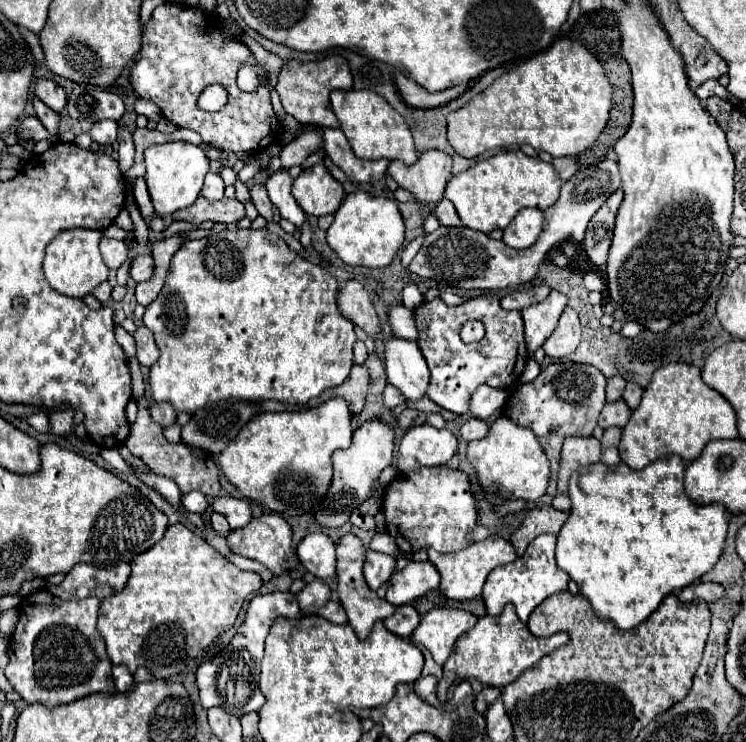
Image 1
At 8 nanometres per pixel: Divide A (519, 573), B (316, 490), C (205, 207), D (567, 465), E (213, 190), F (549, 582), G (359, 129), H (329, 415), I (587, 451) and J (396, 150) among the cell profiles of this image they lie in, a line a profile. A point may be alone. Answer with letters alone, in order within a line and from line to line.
A F
B H
C
D I
E
G J

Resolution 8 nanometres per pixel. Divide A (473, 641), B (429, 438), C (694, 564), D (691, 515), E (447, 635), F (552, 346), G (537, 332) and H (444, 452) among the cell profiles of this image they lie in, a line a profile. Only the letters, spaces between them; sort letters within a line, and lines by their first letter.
A
B H
C D
E
F
G

